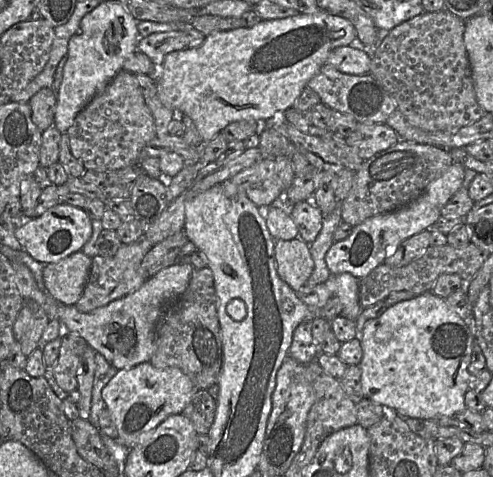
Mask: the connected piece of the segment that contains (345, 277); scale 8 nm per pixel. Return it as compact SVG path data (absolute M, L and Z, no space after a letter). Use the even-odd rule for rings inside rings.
M350 273L332 275L325 282L342 304L341 315L355 321L363 310L359 301L359 279Z

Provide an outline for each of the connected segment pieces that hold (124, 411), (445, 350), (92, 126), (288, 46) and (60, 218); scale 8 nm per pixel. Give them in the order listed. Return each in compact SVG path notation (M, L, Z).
M143 362L118 370L102 389L105 407L118 430L115 440L132 448L168 416L182 413L197 390L190 378L177 367L157 368L151 362Z
M432 291L422 293L410 300L398 302L387 308L380 316L369 320L364 328L361 340L363 356L360 365L363 396L381 404L386 410L394 410L401 417L418 419L453 418L466 409L465 393L470 388L472 376L468 371L473 349L473 335L466 322L447 305L444 298Z
M119 71L106 88L78 113L66 134L73 156L85 169L117 171L135 165L140 151L156 137L154 118L135 75Z
M327 12L299 13L281 19L261 20L250 28L213 32L197 47L187 47L166 55L163 64L158 67L158 97L175 113L189 116L206 144L232 122L267 120L285 113L292 108L307 82L325 64L330 51L356 42L357 31L352 23Z
M67 203L54 206L38 217L19 221L15 231L23 250L43 264L56 263L81 251L91 235L92 222L85 210Z

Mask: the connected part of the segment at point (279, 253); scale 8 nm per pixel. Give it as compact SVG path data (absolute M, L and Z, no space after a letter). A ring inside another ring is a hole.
M299 237L276 240L275 258L279 277L297 293L306 285L314 269L309 244Z

